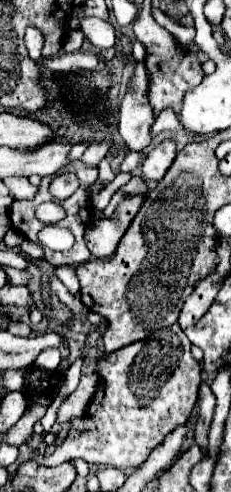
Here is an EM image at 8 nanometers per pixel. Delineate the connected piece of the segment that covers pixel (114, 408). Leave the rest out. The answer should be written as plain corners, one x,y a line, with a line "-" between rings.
162,328
148,336
146,340
128,344
126,348
120,348
118,352
112,352
106,358
98,360
100,366
100,380
94,398
90,400
86,408
86,416
74,418
68,438
52,456
44,457
38,451
33,452
33,459
46,466
58,466
72,458
82,458
90,464
108,464
120,470
134,470
146,462
150,452
164,442
164,438
182,426
198,398
198,384
202,382
202,368
190,354
190,340
186,340
186,334
182,328

